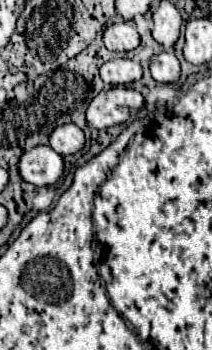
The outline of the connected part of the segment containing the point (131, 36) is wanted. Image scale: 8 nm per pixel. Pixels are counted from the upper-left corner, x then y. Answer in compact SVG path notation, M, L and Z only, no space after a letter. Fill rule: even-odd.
M125 21L113 23L105 29L103 41L109 51L131 51L139 45L139 33L133 25L129 25Z

